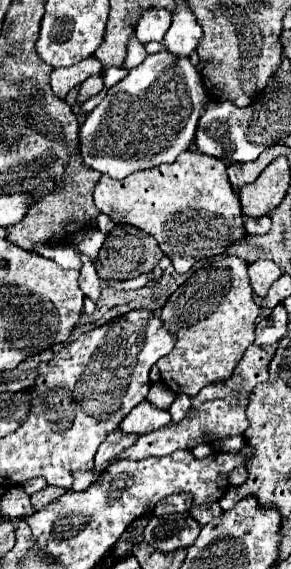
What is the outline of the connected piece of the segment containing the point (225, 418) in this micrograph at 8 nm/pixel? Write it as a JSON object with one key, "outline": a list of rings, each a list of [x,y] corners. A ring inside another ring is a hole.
{"outline":[[[251,344],[241,358],[239,366],[235,368],[235,380],[228,380],[225,384],[211,384],[205,386],[197,396],[191,398],[191,410],[179,424],[169,424],[169,428],[159,428],[147,436],[139,436],[137,442],[123,450],[123,456],[119,458],[131,458],[131,460],[143,460],[149,456],[167,456],[179,448],[195,448],[197,444],[209,444],[213,438],[225,438],[243,434],[247,428],[245,408],[251,394],[251,388],[259,382],[267,380],[267,352],[255,344]]]}

